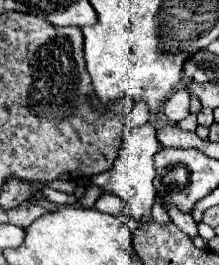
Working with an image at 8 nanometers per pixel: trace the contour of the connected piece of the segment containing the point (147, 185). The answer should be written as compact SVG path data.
M145 124L141 128L135 128L131 136L123 138L123 148L119 152L119 158L115 160L113 168L93 176L91 182L101 186L105 192L117 194L123 198L131 210L131 218L137 224L149 222L151 220L151 206L155 202L155 188L153 188L153 178L155 178L155 166L153 166L153 154L159 150L159 142L155 136L155 128L151 124Z

